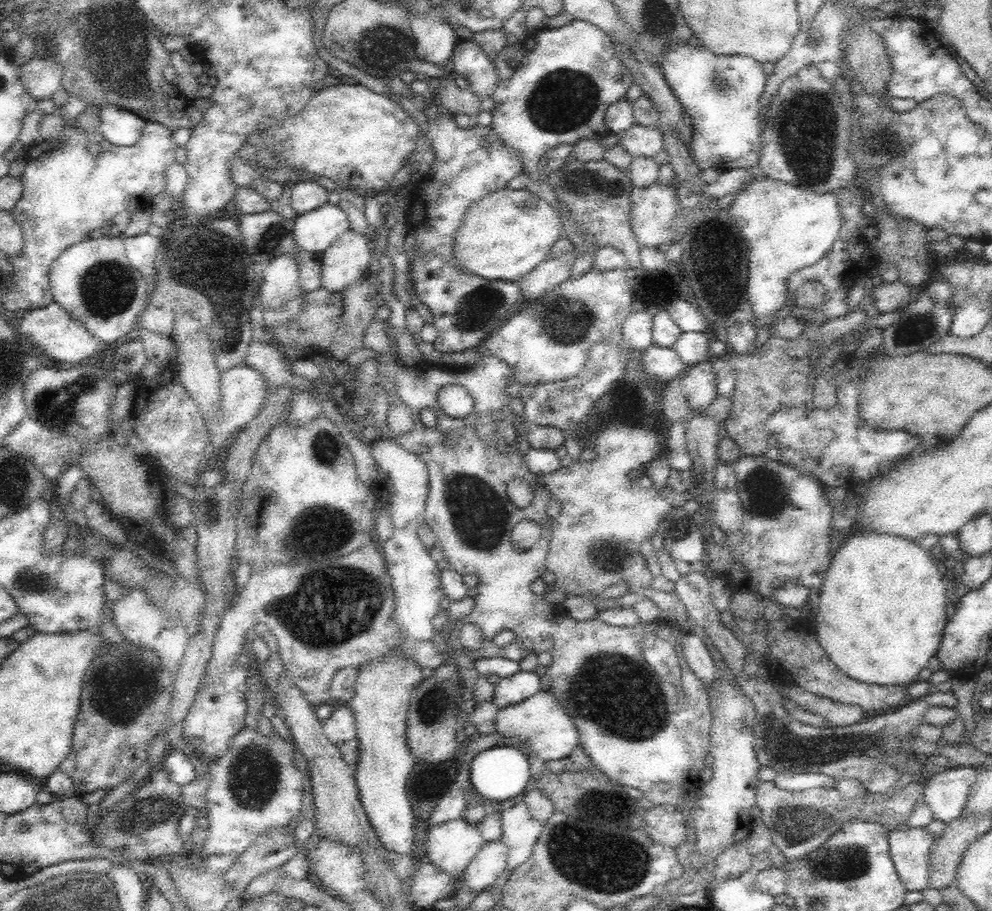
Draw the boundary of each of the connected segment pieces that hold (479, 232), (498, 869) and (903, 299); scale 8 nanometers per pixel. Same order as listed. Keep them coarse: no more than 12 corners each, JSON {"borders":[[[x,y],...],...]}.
{"borders":[[[506,186],[453,234],[463,270],[518,281],[546,259],[565,216]],[[487,842],[456,886],[479,893],[505,871],[507,846]],[[902,282],[882,283],[871,292],[879,312],[898,312],[916,290]]]}

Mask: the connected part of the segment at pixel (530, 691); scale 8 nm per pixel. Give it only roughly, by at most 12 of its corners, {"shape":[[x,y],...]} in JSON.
{"shape":[[520,670],[501,678],[493,701],[506,708],[534,696],[540,678]]}

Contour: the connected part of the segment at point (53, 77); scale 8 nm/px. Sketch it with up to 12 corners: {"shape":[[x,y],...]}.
{"shape":[[49,55],[20,65],[20,83],[37,101],[51,99],[63,68]]}

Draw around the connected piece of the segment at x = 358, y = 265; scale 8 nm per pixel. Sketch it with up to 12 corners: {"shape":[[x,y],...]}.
{"shape":[[345,230],[321,253],[321,288],[362,280],[372,253],[366,235]]}

